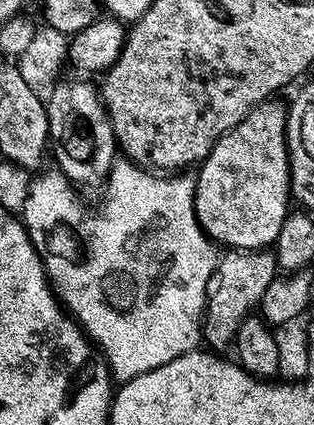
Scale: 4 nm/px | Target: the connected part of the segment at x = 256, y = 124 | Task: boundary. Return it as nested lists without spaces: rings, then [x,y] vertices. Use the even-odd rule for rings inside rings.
[[[267,100],[253,106],[248,116],[240,120],[240,124],[236,124],[236,128],[216,140],[212,152],[200,163],[194,184],[196,216],[203,232],[219,247],[232,250],[265,250],[273,247],[276,236],[280,236],[280,224],[284,224],[292,206],[290,151],[286,148],[287,113],[287,107],[281,106],[278,100]]]

